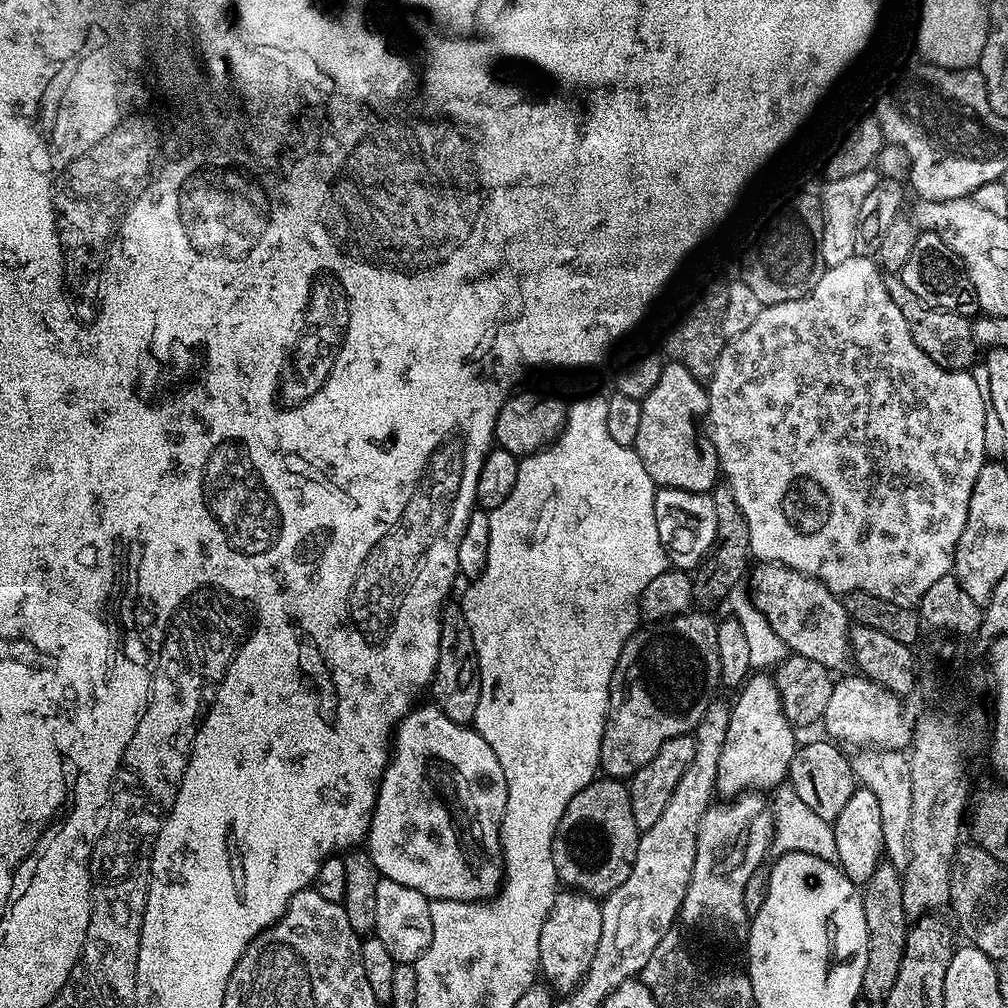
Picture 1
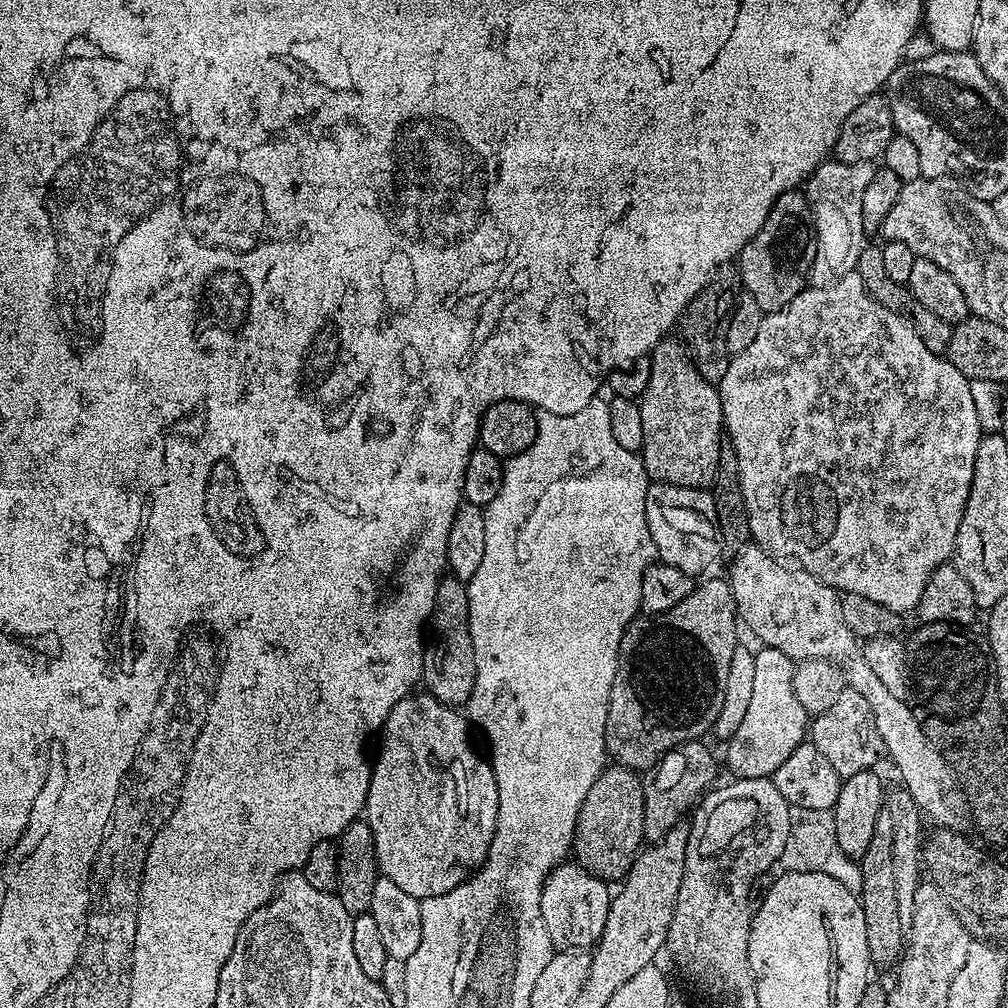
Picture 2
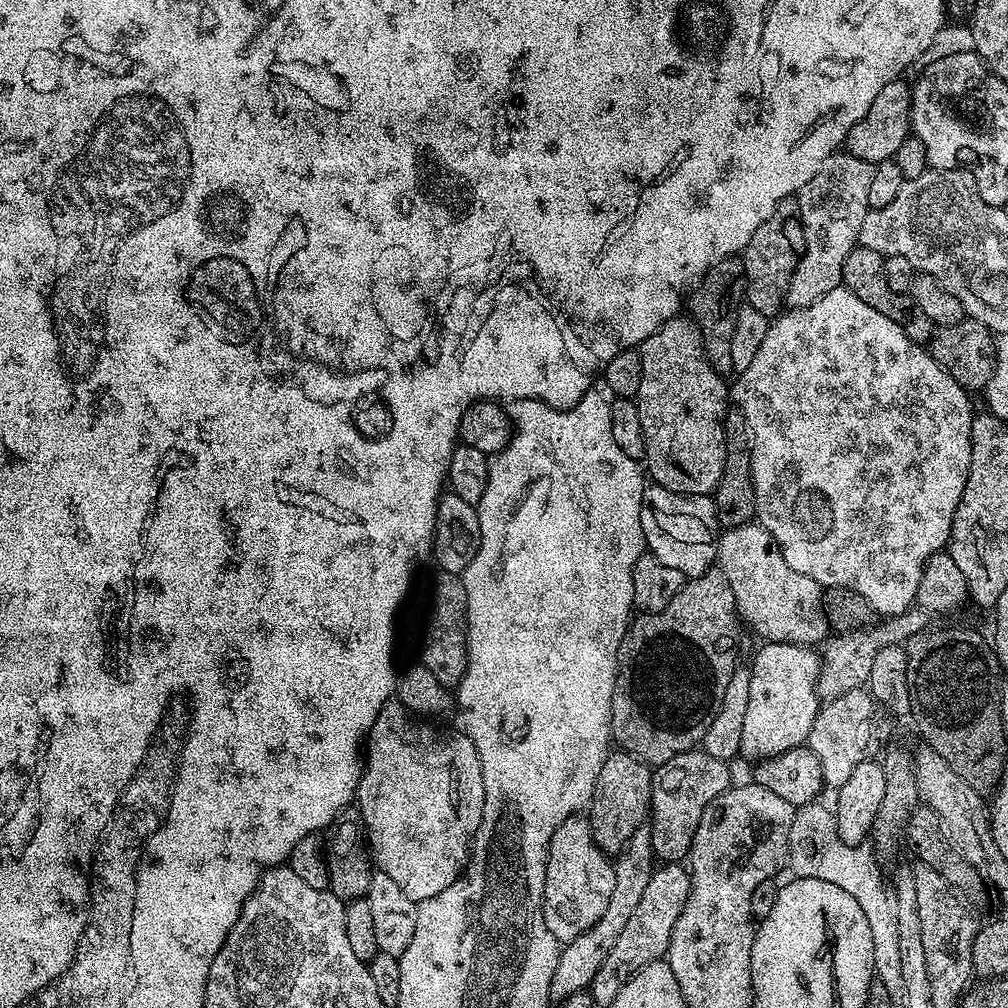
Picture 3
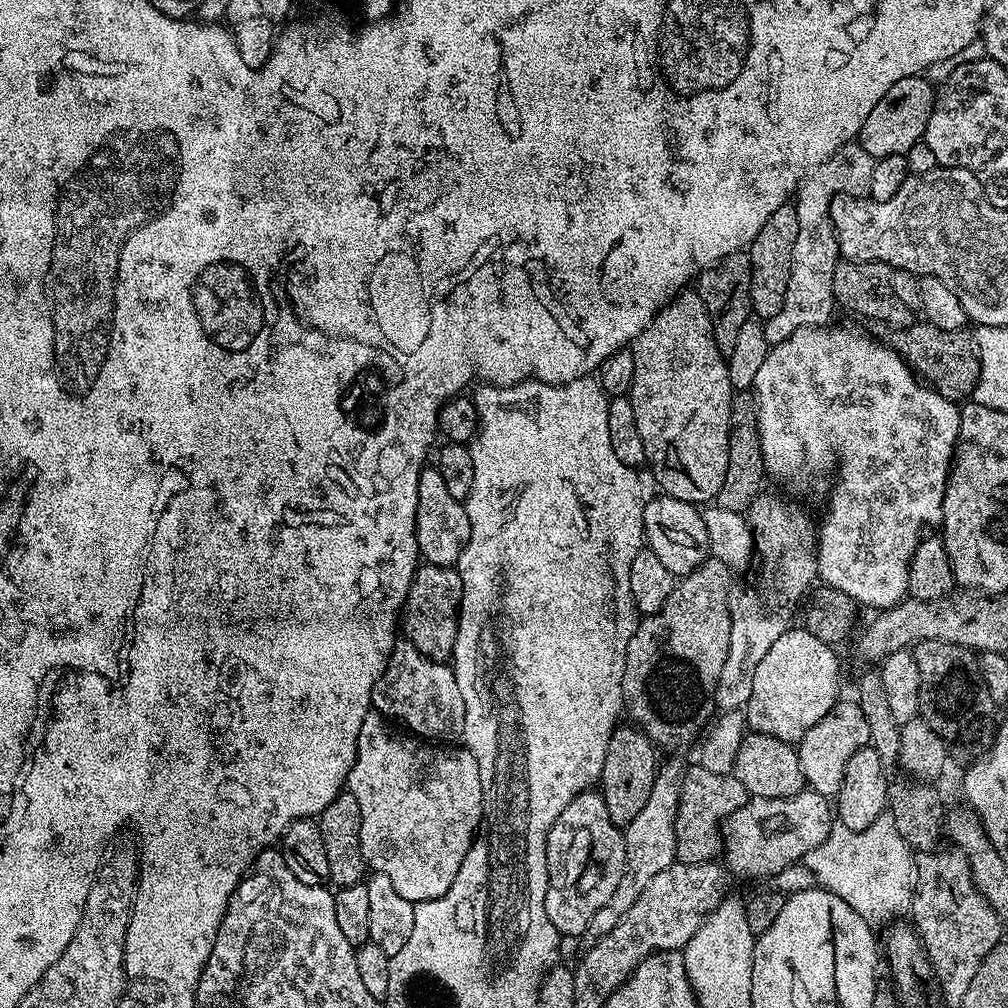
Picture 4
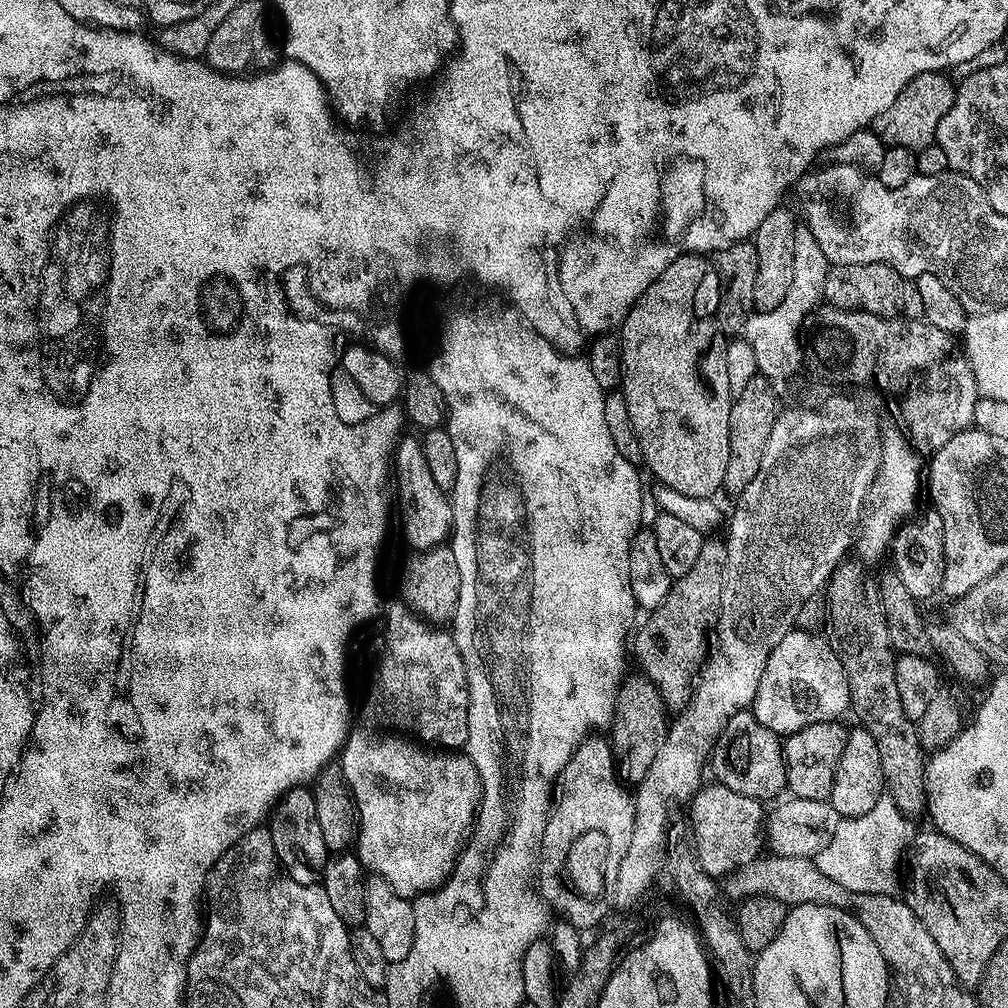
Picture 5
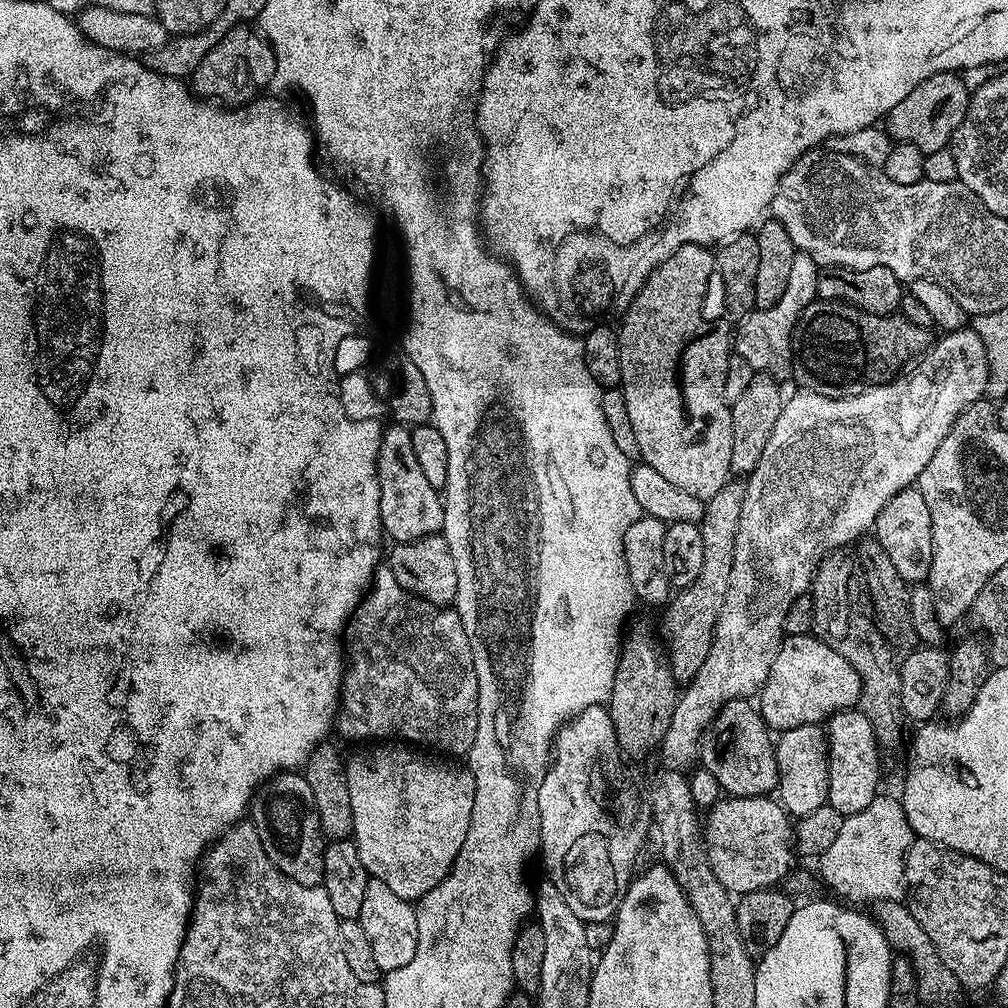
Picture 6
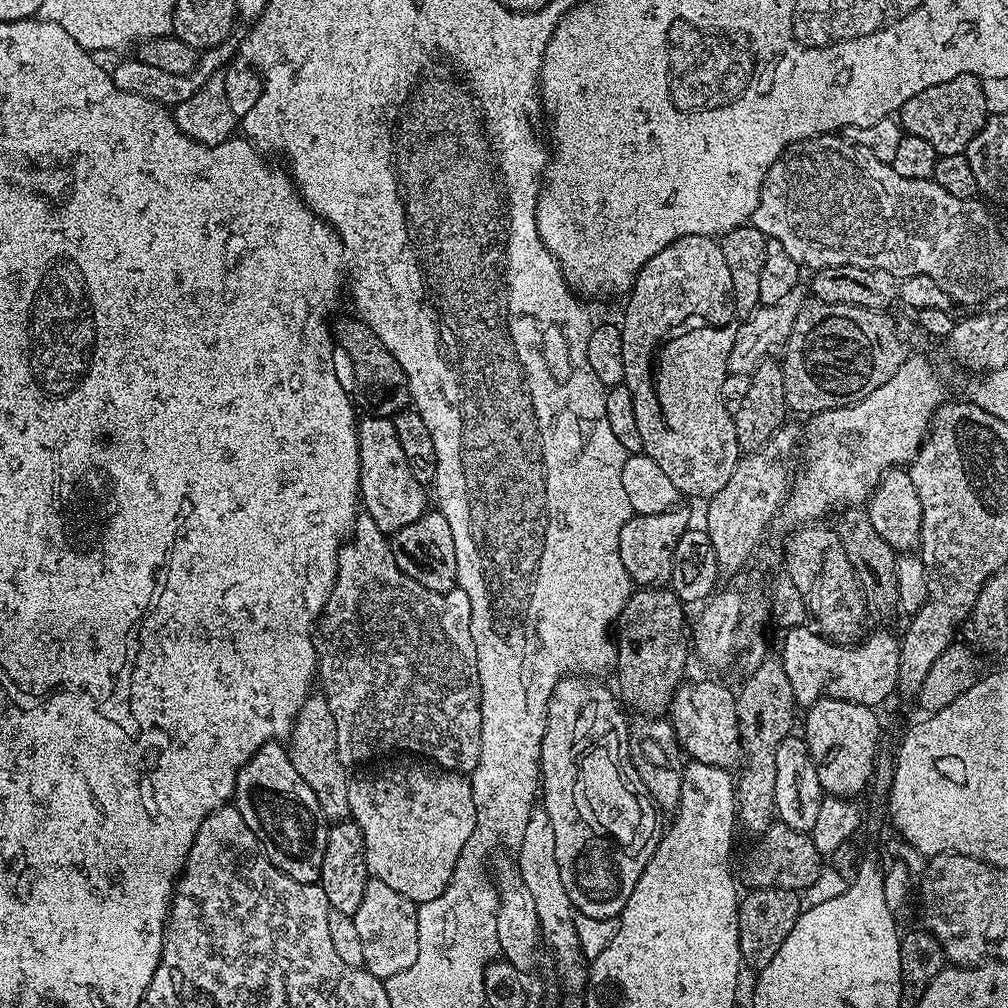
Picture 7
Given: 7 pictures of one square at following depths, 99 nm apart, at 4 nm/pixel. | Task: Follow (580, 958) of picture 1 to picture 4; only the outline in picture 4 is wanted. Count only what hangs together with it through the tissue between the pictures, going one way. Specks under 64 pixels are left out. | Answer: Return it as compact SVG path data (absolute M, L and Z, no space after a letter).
M566 806L548 831L546 838L546 918L568 938L580 938L587 933L590 918L610 902L610 894L622 882L626 850L621 832L586 832L586 808Z

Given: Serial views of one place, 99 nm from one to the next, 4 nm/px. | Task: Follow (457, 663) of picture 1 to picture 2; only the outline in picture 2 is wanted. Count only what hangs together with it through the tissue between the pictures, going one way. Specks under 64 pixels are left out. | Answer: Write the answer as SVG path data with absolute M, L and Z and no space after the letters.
M451 574L440 579L430 617L430 632L431 635L433 632L436 637L433 640L431 637L430 643L424 649L422 684L423 687L428 687L425 688L427 695L454 709L467 705L470 694L474 690L474 678L476 677L474 646L468 625L469 610L470 598L467 583Z

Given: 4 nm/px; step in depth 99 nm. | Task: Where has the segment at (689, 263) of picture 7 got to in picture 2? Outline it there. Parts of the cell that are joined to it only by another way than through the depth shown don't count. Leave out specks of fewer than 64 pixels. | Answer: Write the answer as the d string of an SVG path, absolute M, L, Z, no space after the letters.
M665 338L653 346L650 359L650 382L638 401L642 410L644 468L653 481L687 488L707 489L718 470L720 442L724 432L724 415L717 385L706 382L688 357L688 349L676 338Z

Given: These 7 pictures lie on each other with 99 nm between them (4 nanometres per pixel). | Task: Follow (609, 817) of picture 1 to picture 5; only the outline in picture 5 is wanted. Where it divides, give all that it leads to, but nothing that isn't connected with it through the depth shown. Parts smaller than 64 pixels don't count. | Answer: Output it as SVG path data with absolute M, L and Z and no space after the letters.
M629 675L620 685L620 692L616 695L616 712L612 715L610 725L610 743L612 758L616 761L616 775L628 786L639 786L642 778L646 778L646 770L650 770L650 762L654 762L654 754L658 754L658 746L662 746L670 723L669 713L656 688L649 683L646 676L635 675Z

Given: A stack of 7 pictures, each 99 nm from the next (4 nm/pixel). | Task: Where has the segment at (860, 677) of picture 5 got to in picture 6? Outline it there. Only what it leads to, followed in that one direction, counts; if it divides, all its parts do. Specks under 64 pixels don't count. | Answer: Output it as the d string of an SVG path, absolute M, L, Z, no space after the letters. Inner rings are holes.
M844 550L831 552L820 561L820 569L812 580L812 632L830 650L838 650L854 670L861 674L859 711L870 718L881 749L896 748L904 736L906 717L902 710L900 666L891 644L882 638L872 613L872 599L866 590L866 578L855 555ZM848 555L848 556L847 556Z

